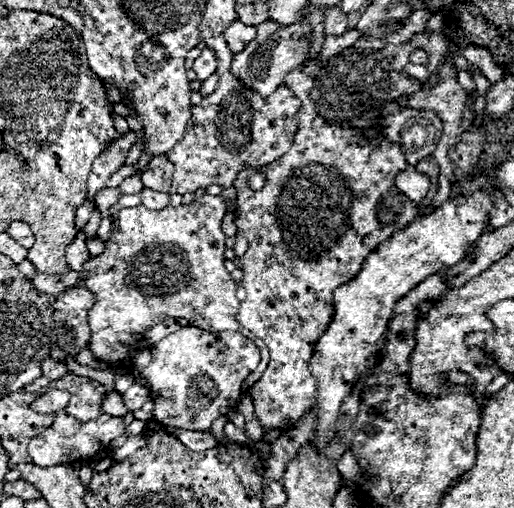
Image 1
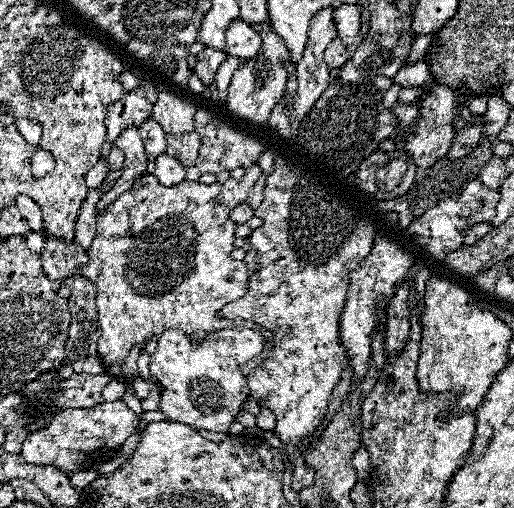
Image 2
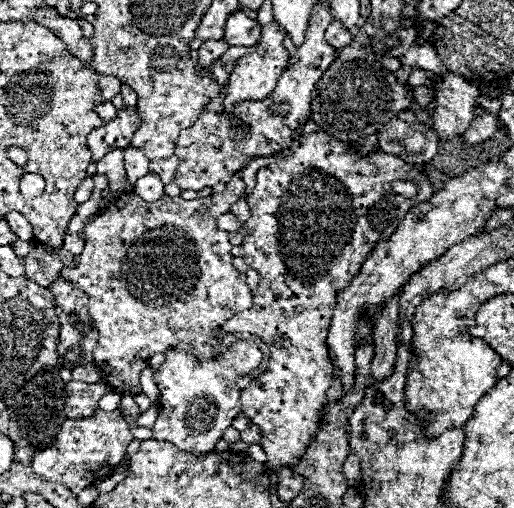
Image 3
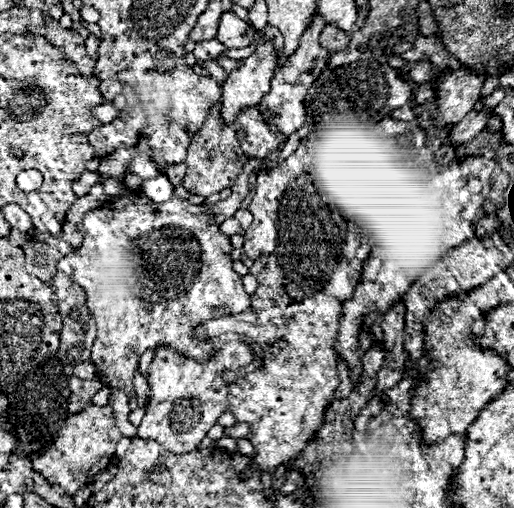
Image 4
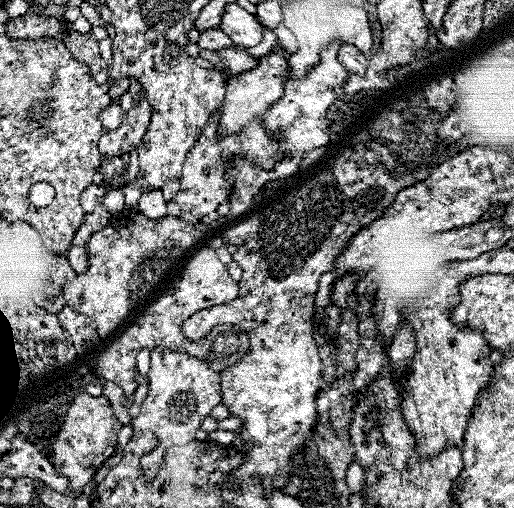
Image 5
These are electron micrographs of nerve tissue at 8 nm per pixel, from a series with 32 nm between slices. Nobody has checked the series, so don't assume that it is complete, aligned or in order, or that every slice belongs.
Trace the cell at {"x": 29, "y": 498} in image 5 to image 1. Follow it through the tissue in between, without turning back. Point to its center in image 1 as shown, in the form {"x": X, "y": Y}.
{"x": 12, "y": 507}

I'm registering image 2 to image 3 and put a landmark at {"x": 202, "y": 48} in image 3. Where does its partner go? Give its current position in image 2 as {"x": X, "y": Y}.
{"x": 199, "y": 54}

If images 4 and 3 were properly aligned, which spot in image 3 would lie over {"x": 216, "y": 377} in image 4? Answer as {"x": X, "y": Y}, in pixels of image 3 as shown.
{"x": 229, "y": 380}

